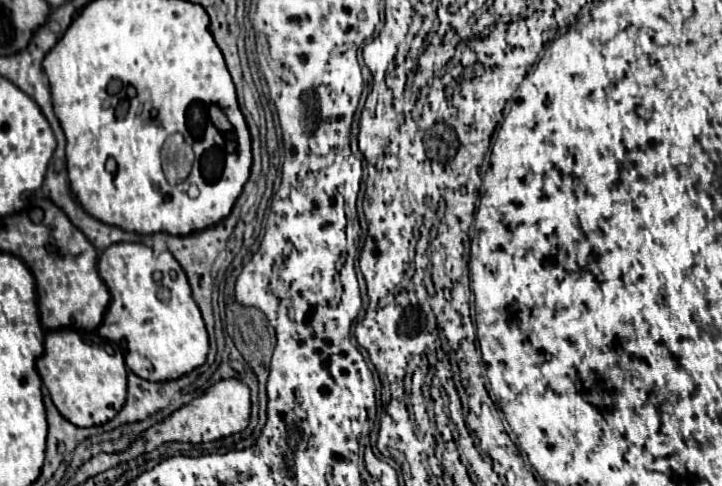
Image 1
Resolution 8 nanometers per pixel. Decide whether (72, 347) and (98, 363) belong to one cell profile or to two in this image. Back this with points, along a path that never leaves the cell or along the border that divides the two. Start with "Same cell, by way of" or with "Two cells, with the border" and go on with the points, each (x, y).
Same cell, by way of (78, 365)

